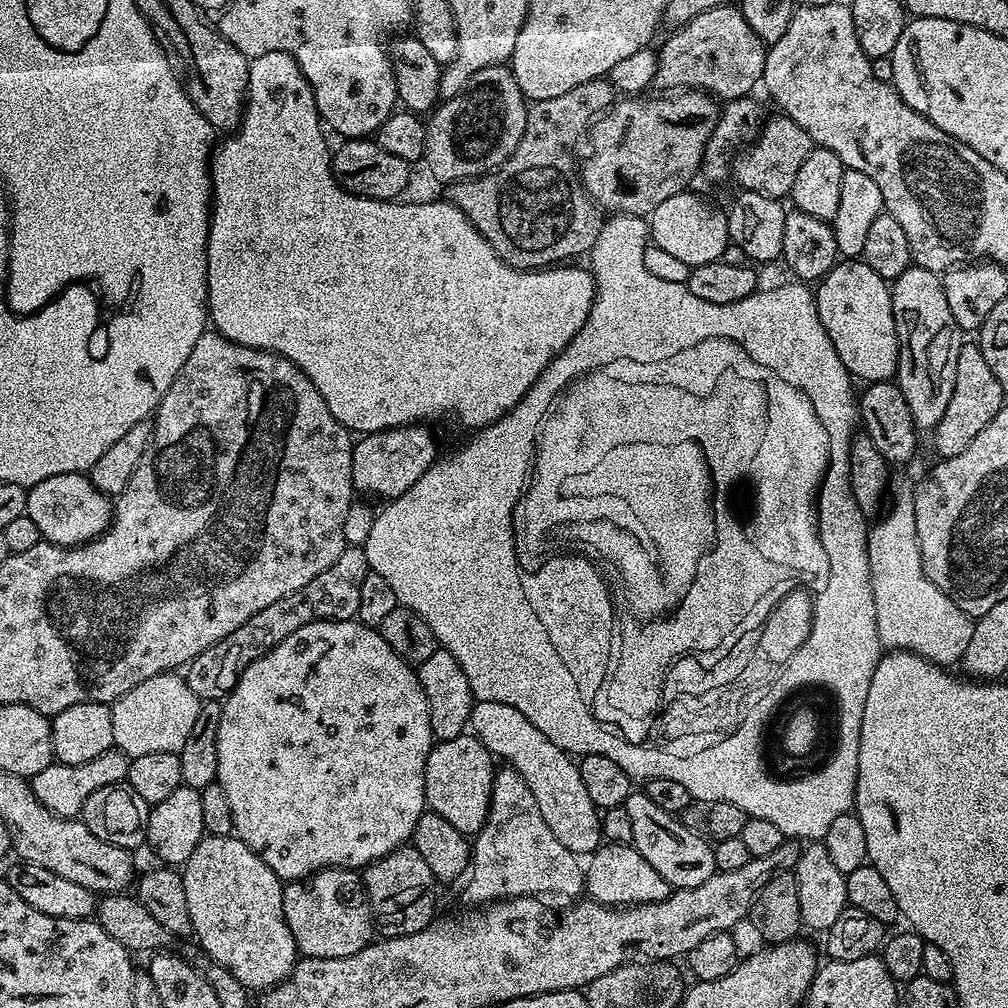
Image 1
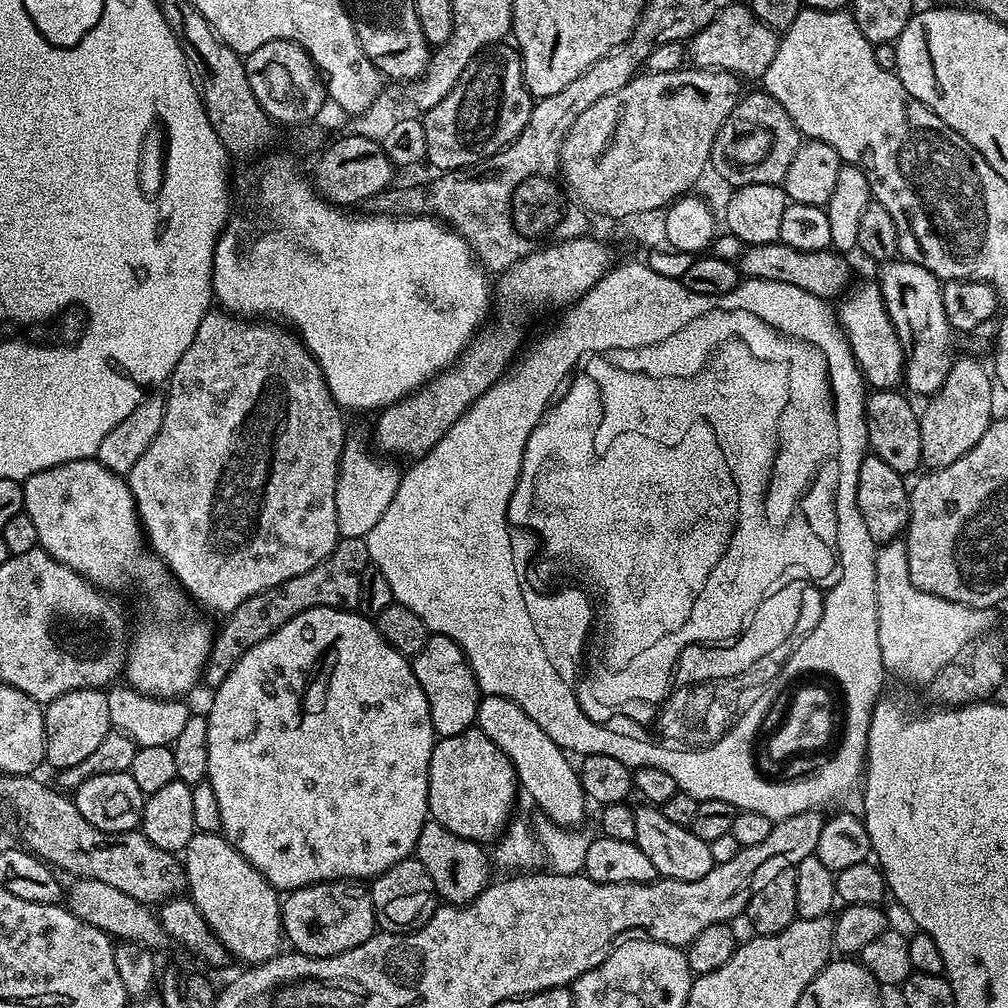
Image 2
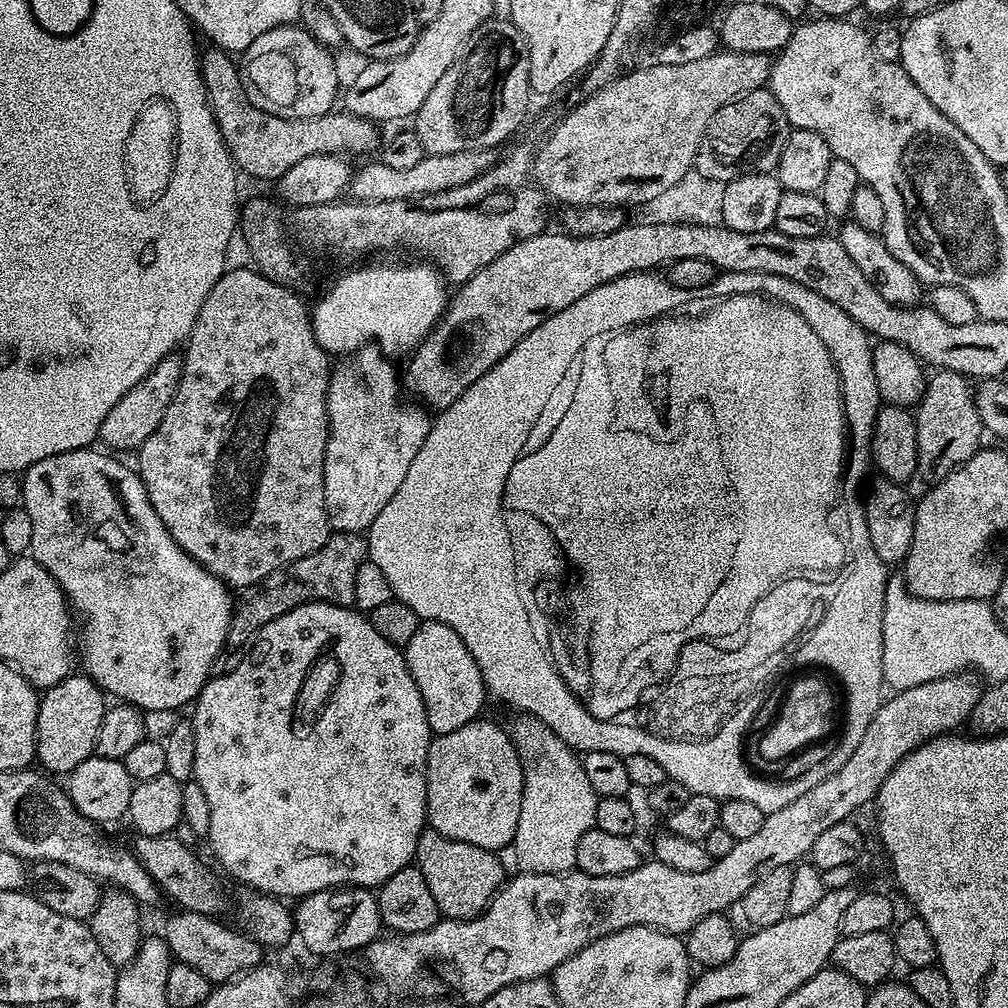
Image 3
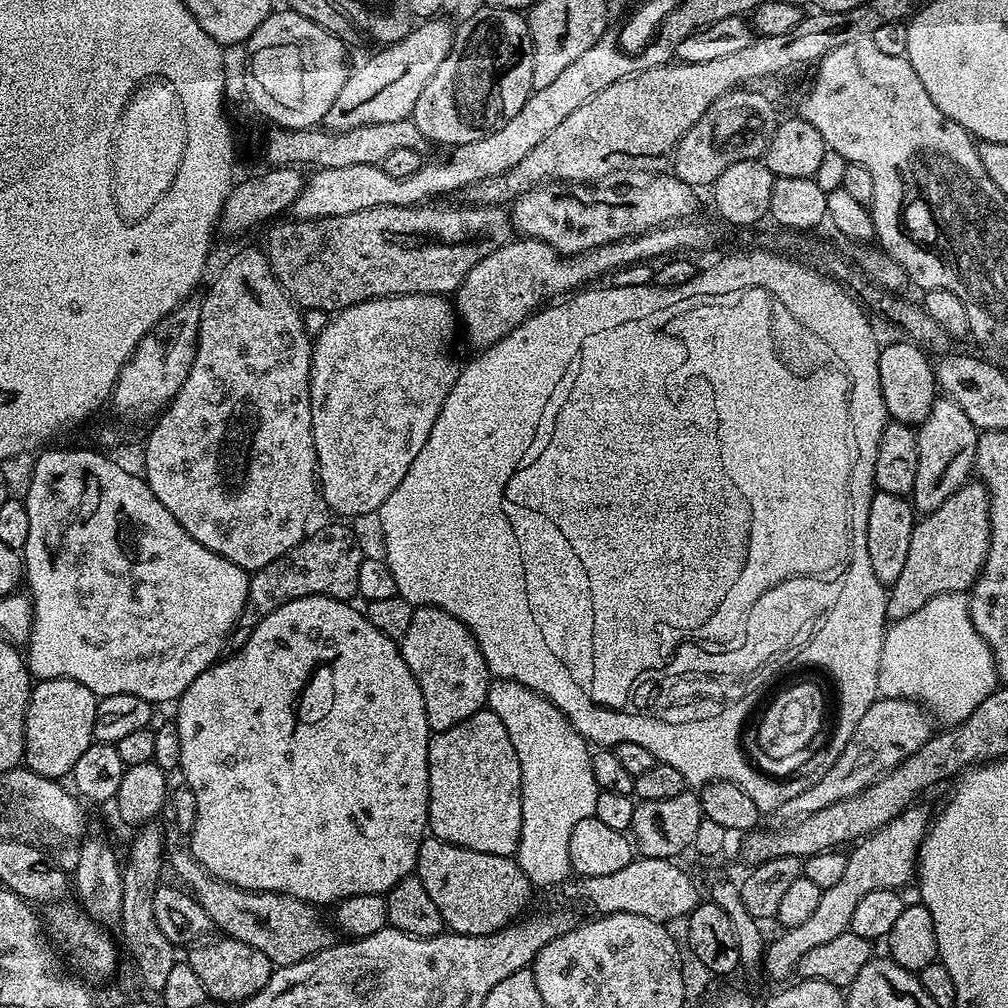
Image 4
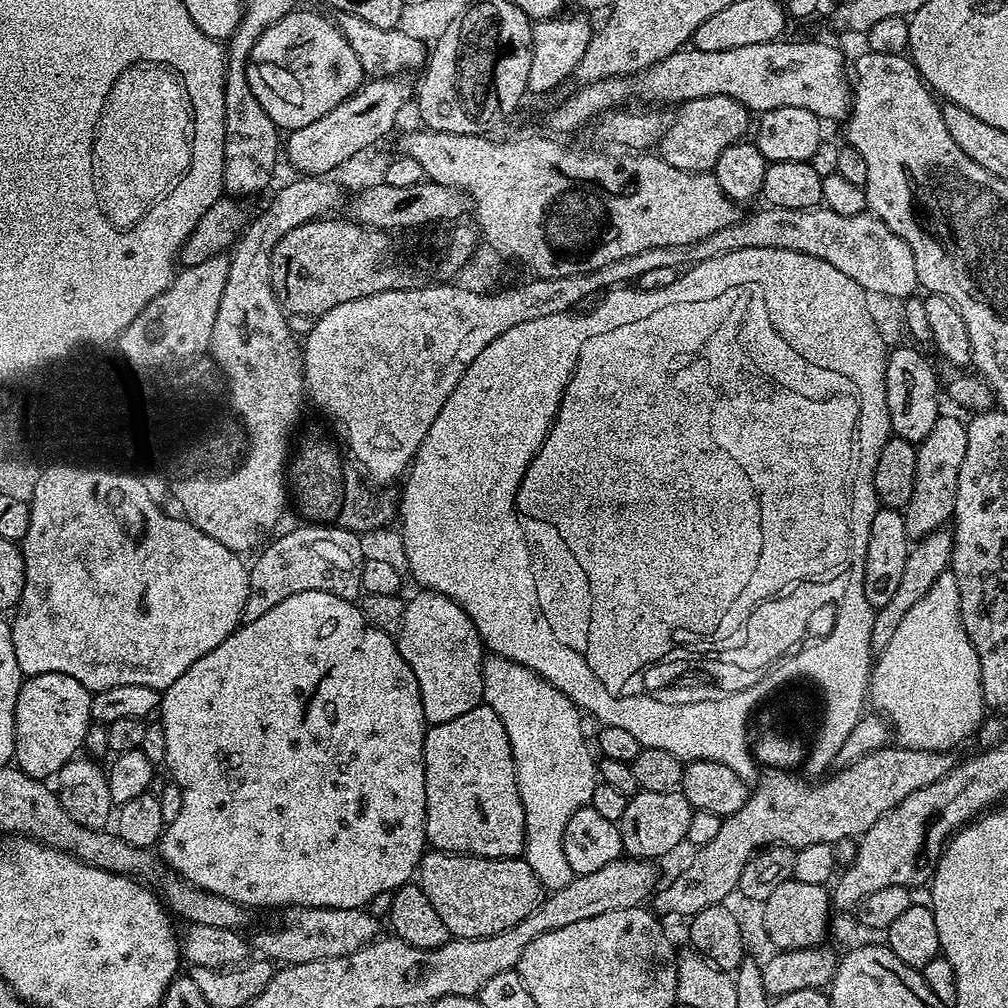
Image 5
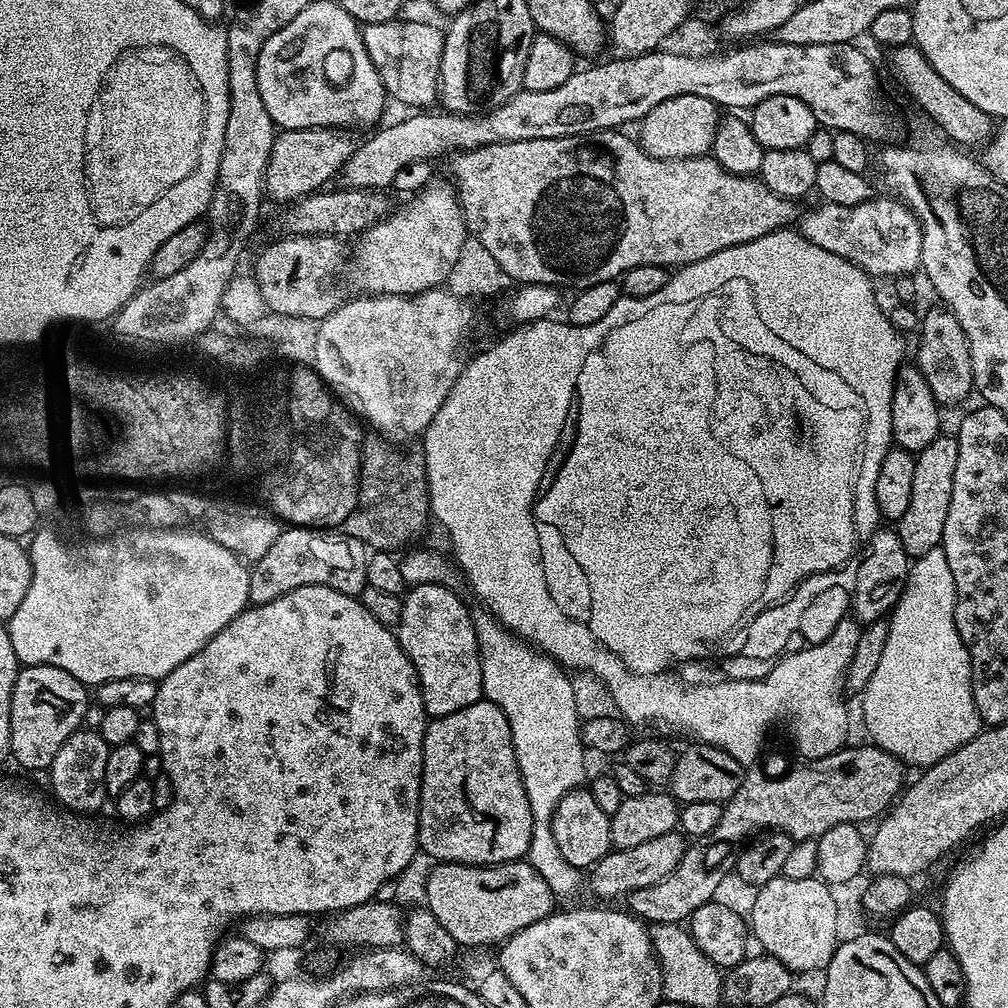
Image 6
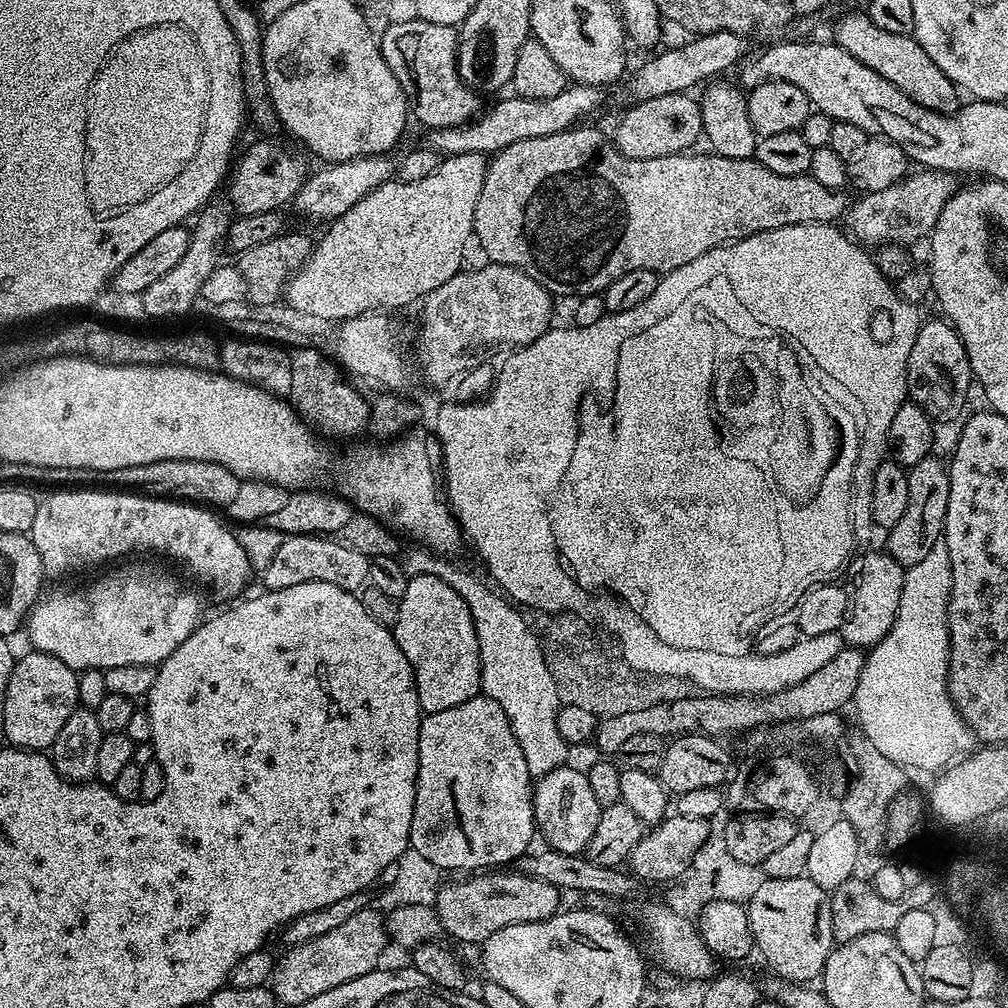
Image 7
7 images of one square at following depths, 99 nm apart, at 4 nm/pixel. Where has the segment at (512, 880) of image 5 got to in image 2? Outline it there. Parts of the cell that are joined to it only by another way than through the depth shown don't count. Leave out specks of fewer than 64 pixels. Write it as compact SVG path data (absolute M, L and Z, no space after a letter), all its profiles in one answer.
M427 819L422 826L422 834L418 834L415 859L426 866L430 878L436 887L437 897L450 904L469 904L478 894L482 894L490 883L488 868L490 869L490 856L484 852L479 843L466 838L458 838L458 834L450 834L446 826L437 820Z

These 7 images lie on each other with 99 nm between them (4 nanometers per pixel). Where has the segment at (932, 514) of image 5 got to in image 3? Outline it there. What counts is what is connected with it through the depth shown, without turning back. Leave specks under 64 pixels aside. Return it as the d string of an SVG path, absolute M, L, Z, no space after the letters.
M945 368L933 371L927 377L924 394L915 405L914 415L918 430L918 472L928 482L946 478L980 451L980 436L983 437L985 431L978 418L974 388L969 377Z

